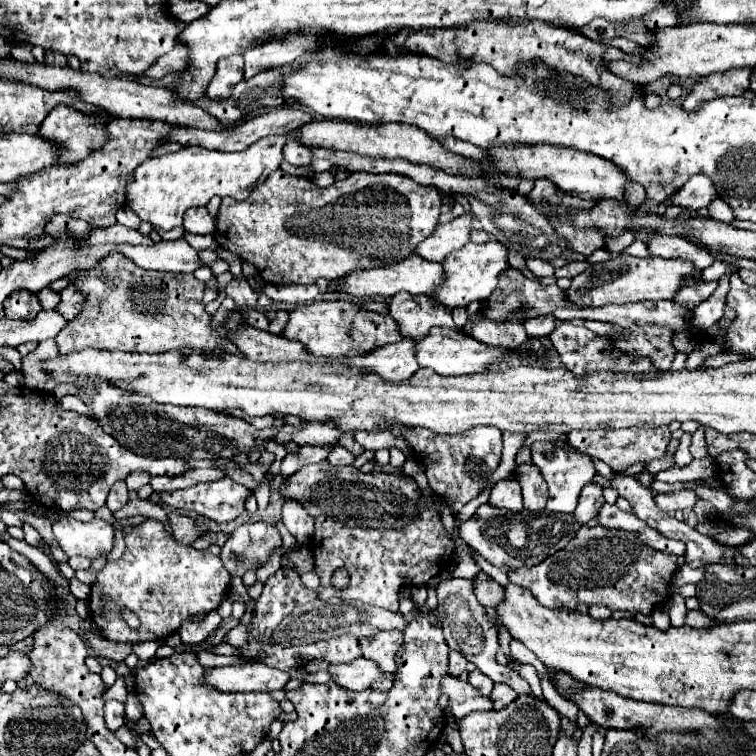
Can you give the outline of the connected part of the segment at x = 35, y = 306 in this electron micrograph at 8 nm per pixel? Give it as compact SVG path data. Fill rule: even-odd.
M26 289L12 293L4 301L4 313L10 319L34 319L42 311L42 305L34 293L28 293Z

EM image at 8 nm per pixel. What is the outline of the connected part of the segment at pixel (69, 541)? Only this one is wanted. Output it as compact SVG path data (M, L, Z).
M64 519L54 523L52 531L58 545L68 557L82 555L96 559L110 553L114 547L114 527L102 519L92 519L88 523Z

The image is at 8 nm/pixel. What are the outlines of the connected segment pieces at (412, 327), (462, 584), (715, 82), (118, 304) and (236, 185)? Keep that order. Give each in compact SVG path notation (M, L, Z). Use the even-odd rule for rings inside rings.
M396 293L390 299L390 317L398 323L398 333L414 341L428 335L430 327L456 327L448 307L436 307L428 295Z
M446 579L446 581L440 581L436 591L438 591L438 611L442 613L442 631L444 631L444 639L446 639L448 647L464 653L464 657L470 663L474 663L482 673L486 673L492 681L510 685L518 695L532 695L530 685L514 669L510 669L506 665L498 665L498 661L496 661L496 651L498 651L496 627L488 623L484 607L476 601L476 597L472 593L472 581Z
M740 67L740 69L728 69L728 73L710 73L706 77L696 79L682 107L692 111L692 109L698 109L704 101L710 101L716 97L742 95L750 85L750 73L752 69Z
M112 253L108 261L100 263L100 269L76 275L78 279L74 283L84 293L86 303L82 313L58 333L56 341L60 353L72 353L84 347L140 353L162 353L168 349L220 349L224 329L228 329L228 325L244 325L240 313L234 311L224 327L212 331L212 315L208 315L202 305L206 283L198 283L190 273L148 273L146 269L132 265L126 257L120 257L120 253Z
M276 135L264 137L240 153L188 147L170 155L148 159L136 169L134 181L132 185L128 185L128 207L138 213L142 221L168 231L182 225L182 215L186 213L186 209L206 207L214 195L244 201L262 177L266 181L272 171L280 169L280 165L284 163L282 147L286 145L286 141L286 135Z

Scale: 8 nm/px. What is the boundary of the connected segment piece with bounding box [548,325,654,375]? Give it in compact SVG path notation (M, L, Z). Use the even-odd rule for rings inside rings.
M560 325L556 327L550 335L550 341L554 345L554 349L560 353L560 359L562 363L572 371L572 373L578 373L578 375L584 375L588 371L594 371L594 369L612 369L612 371L642 371L642 369L654 369L652 361L648 359L640 359L640 357L632 357L630 355L620 355L618 359L608 355L610 353L610 341L606 337L600 337L592 331L588 331L584 325Z

